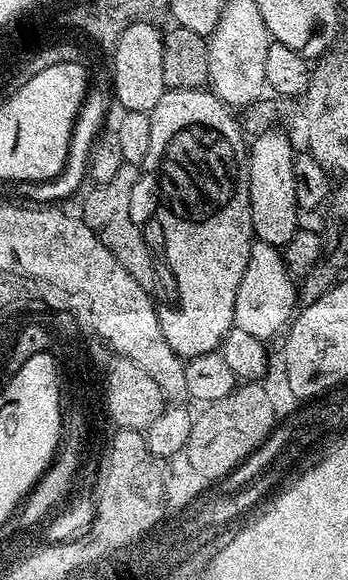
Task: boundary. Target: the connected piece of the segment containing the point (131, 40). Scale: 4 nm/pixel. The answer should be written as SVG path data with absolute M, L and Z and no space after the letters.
M132 23L120 34L118 43L112 48L114 54L114 96L128 112L151 113L168 91L164 82L164 54L162 53L163 33L158 32L157 23Z

